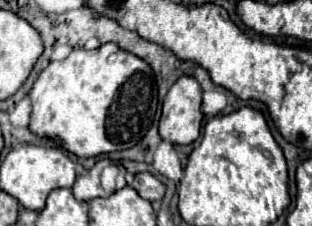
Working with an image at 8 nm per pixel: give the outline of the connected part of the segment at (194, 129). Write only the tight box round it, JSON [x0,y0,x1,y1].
[159,78,203,144]

